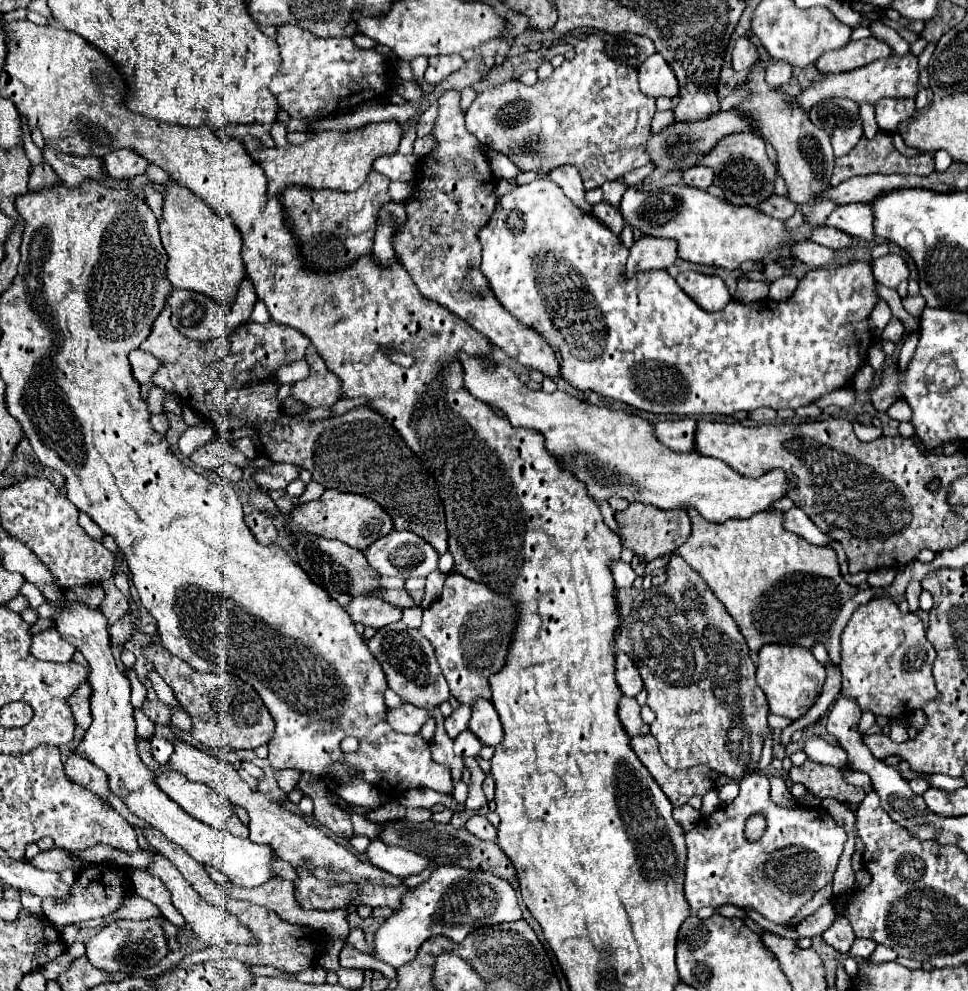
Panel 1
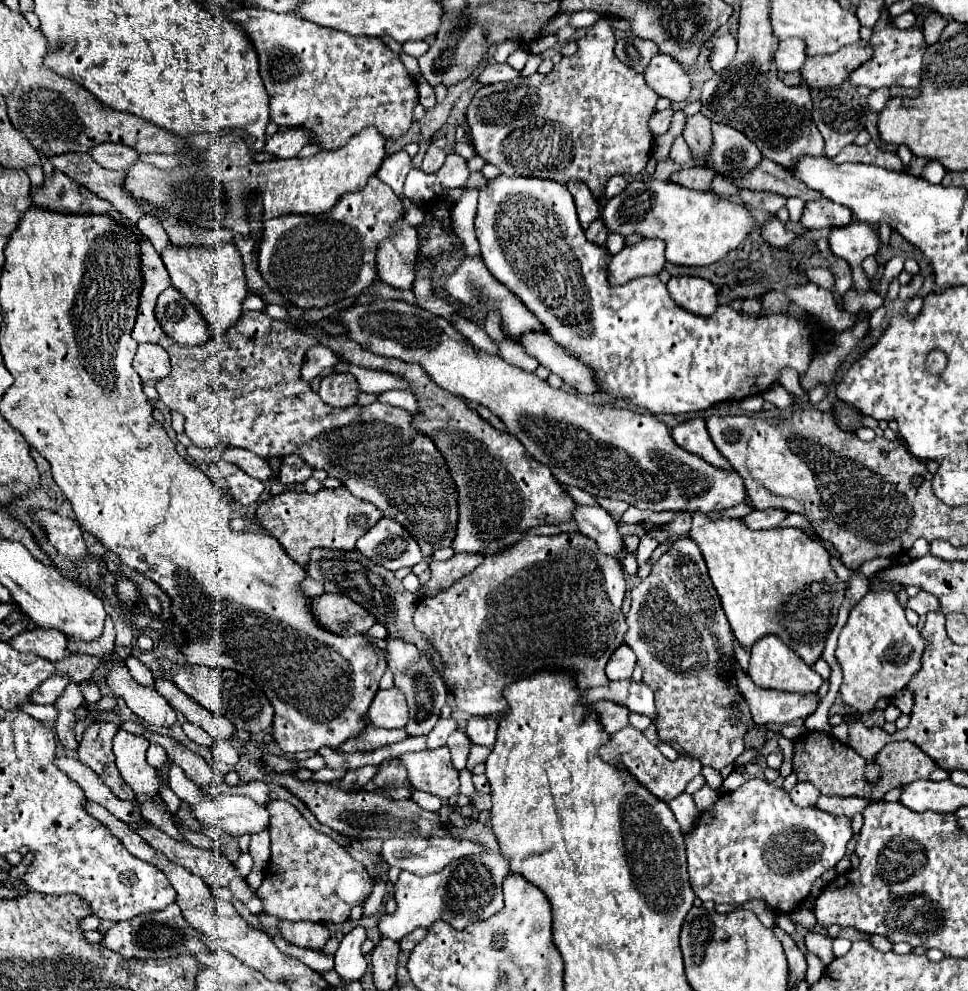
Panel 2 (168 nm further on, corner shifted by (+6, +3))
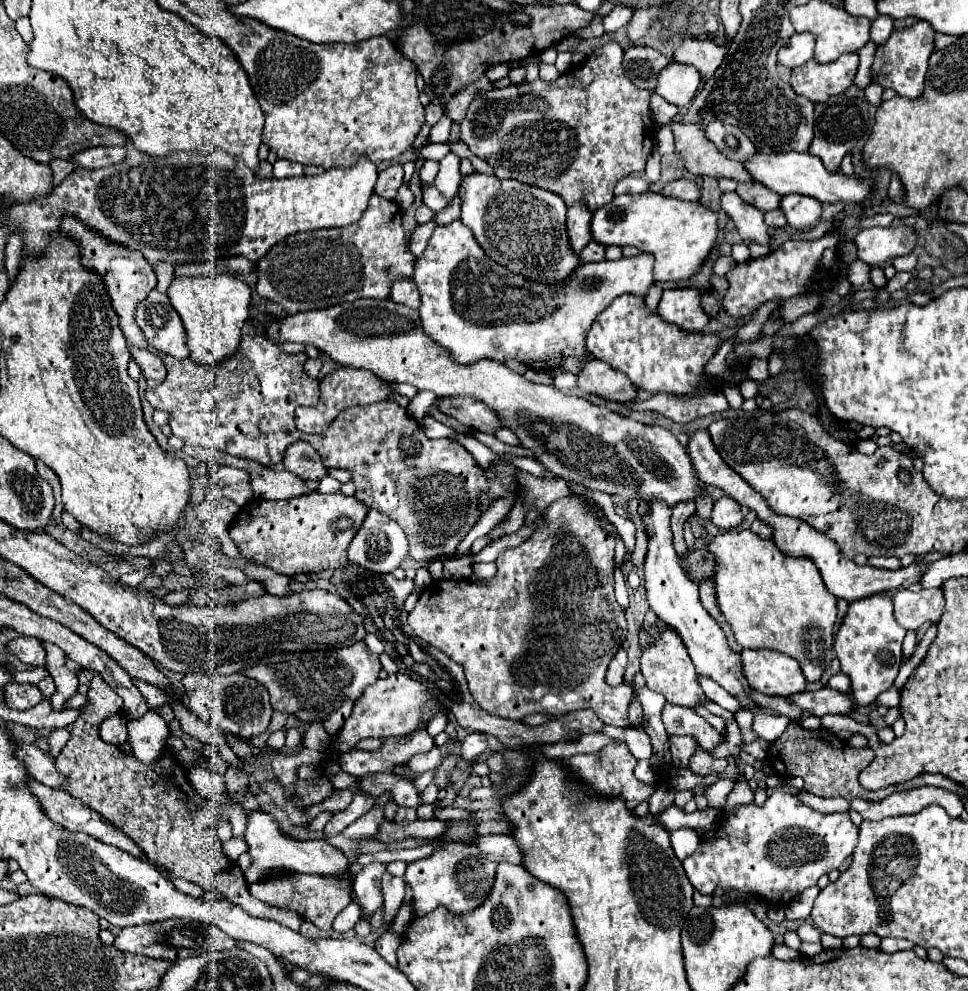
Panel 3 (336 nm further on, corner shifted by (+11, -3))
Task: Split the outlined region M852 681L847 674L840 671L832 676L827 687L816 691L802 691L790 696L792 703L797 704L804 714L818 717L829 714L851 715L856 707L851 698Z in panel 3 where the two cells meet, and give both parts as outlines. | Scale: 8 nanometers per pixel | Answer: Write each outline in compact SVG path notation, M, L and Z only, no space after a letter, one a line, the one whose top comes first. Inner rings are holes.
M842 671L829 679L827 687L834 688L834 690L838 690L838 692L842 692L844 694L852 694L852 681L848 675L844 674Z
M824 687L816 691L802 691L790 696L792 703L797 704L804 714L818 717L829 714L851 715L856 707L851 695L838 692L834 688Z

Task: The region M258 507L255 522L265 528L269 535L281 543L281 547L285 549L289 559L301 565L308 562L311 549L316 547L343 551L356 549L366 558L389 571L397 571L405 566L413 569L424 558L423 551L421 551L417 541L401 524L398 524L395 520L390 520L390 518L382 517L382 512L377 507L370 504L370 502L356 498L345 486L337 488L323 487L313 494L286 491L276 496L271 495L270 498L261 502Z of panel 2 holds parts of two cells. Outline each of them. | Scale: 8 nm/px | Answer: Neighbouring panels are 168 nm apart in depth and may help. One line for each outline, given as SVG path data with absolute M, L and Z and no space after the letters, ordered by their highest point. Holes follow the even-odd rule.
M339 486L337 488L323 487L313 494L286 491L276 496L271 495L270 498L261 502L258 507L255 522L265 528L269 535L281 543L281 547L285 549L285 552L289 555L289 559L301 565L308 562L311 549L316 547L343 551L356 549L357 540L367 534L370 528L376 526L382 517L382 512L377 507L370 504L370 502L356 498L345 486Z
M381 517L376 526L357 540L356 550L389 571L405 566L413 569L424 558L411 534L395 520L385 517Z

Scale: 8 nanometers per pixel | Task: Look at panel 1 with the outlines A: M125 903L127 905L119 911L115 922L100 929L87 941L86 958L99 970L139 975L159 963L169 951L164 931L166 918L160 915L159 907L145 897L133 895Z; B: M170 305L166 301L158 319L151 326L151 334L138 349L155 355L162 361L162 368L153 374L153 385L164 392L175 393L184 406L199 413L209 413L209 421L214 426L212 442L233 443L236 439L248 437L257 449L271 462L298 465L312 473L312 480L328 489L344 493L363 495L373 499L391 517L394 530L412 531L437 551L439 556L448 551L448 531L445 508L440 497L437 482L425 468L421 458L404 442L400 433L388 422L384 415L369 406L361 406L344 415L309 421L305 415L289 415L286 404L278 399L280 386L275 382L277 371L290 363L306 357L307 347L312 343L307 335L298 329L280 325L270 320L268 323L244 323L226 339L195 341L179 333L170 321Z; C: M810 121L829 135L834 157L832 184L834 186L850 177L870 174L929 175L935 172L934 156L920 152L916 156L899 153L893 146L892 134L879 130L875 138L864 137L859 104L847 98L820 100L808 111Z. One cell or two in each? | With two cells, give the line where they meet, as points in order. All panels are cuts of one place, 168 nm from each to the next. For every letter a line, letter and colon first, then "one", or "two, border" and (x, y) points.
A: two, border (159, 915), (142, 919), (131, 919), (128, 917), (115, 921)
B: one
C: two, border (863, 137), (845, 154), (836, 158)

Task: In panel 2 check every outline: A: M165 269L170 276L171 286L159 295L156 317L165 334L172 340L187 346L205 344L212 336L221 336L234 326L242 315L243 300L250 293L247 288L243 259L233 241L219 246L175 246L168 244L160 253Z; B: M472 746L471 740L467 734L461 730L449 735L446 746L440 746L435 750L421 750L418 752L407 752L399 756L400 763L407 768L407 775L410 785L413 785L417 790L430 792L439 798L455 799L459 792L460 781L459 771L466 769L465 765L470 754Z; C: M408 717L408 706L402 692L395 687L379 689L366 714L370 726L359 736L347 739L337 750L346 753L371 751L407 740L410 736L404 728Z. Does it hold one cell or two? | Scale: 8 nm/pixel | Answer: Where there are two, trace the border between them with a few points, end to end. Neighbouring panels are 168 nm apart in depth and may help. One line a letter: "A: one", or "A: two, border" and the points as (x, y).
A: two, border (172, 284), (197, 308), (208, 324), (212, 335)
B: two, border (446, 746), (449, 751), (451, 764), (458, 771)
C: two, border (370, 725), (387, 727), (403, 729)

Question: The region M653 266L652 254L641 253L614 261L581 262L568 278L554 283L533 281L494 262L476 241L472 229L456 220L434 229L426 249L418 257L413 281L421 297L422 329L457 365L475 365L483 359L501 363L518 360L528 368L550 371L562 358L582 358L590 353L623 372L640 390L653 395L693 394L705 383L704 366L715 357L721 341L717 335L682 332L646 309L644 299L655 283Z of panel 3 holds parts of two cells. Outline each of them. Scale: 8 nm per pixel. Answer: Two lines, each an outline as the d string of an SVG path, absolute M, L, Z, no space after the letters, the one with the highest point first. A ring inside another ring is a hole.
M461 220L439 225L434 229L426 249L418 257L413 281L420 292L419 315L421 327L435 345L449 353L457 365L475 365L483 359L505 363L518 360L534 370L555 369L562 358L582 358L587 350L587 334L598 314L613 300L623 294L631 294L644 300L654 285L652 254L603 260L598 263L577 265L568 278L554 283L527 279L508 267L494 262L476 241L472 229Z
M623 294L613 300L611 305L598 314L587 334L588 353L594 355L595 359L613 366L615 370L623 372L638 389L646 390L653 395L662 393L693 394L697 387L705 383L704 366L710 358L715 357L720 346L721 341L717 335L682 332L677 326L664 322L659 314L652 314L646 309L644 300L633 297L631 294Z

